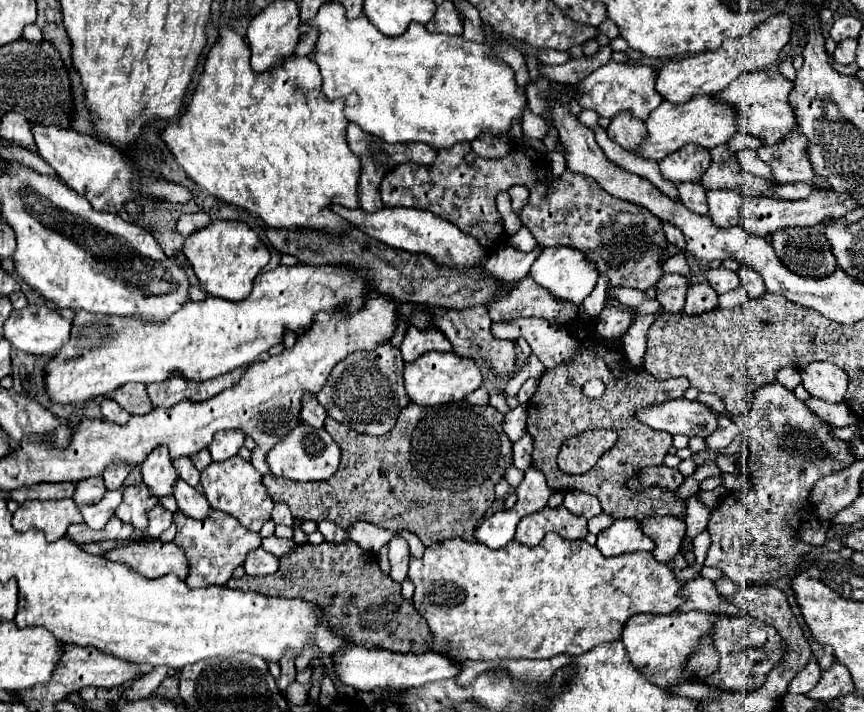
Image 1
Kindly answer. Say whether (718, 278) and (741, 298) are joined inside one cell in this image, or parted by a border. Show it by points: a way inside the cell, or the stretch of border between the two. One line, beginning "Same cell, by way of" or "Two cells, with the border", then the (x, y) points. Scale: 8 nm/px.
Two cells, with the border (719, 296), (722, 296), (724, 293), (736, 290), (741, 284)

